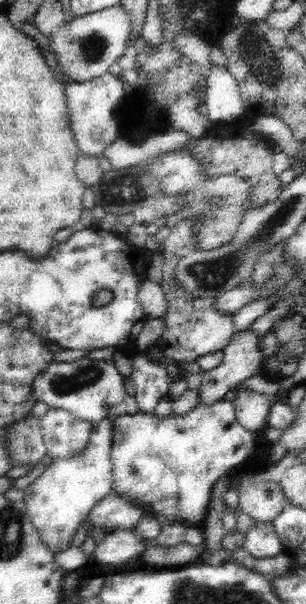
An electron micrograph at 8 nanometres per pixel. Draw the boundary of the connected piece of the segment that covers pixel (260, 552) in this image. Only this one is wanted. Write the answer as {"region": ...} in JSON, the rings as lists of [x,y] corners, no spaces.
{"region":[[[256,521],[256,524],[245,533],[243,547],[249,552],[249,556],[255,559],[277,556],[286,550],[275,532],[274,525],[260,521]]]}

